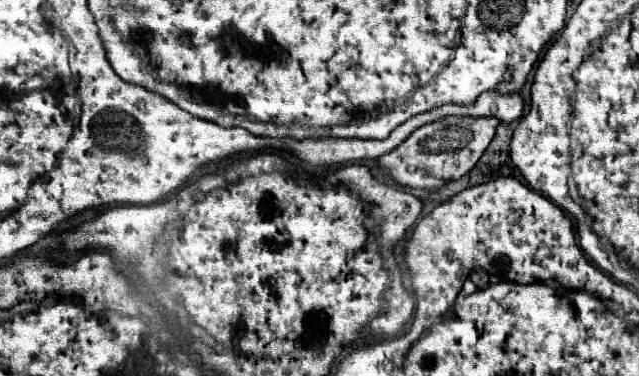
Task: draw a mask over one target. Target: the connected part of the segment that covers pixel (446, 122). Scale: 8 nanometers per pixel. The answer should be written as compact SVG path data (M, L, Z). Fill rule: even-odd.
M444 117L434 123L426 123L420 129L416 129L402 145L398 145L394 151L382 155L378 159L380 167L386 169L400 185L406 187L440 187L444 181L460 179L466 175L488 143L492 141L496 127L500 121L496 117ZM414 169L422 171L426 177L414 177Z

